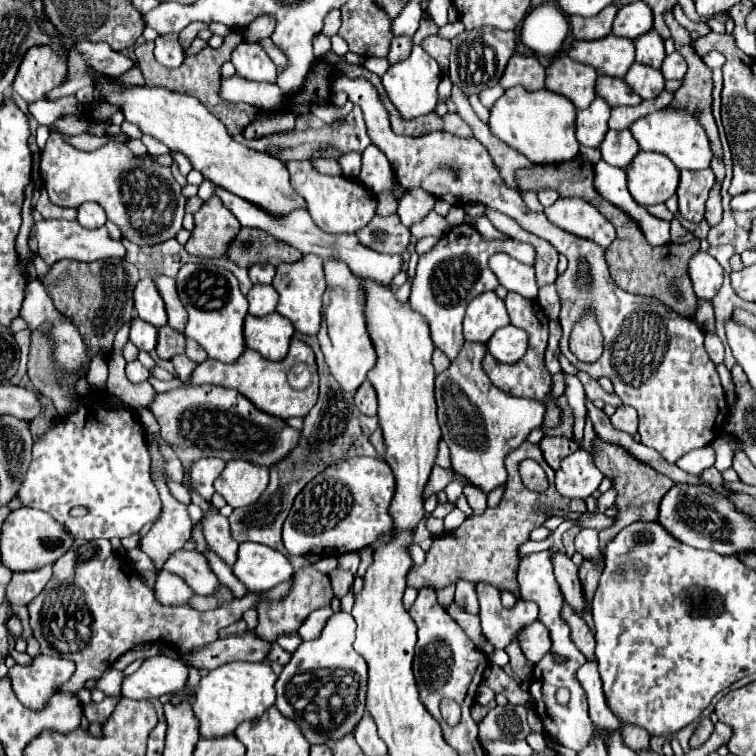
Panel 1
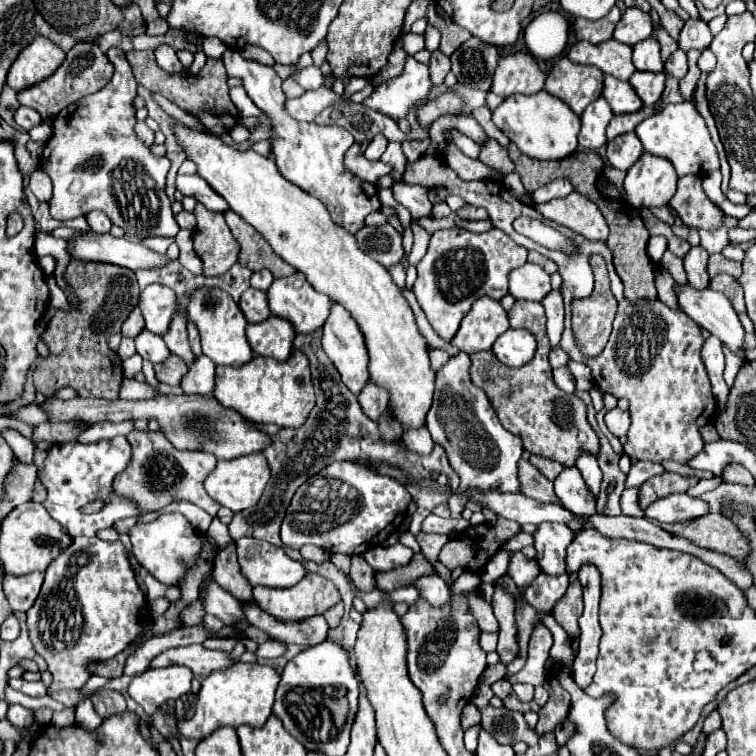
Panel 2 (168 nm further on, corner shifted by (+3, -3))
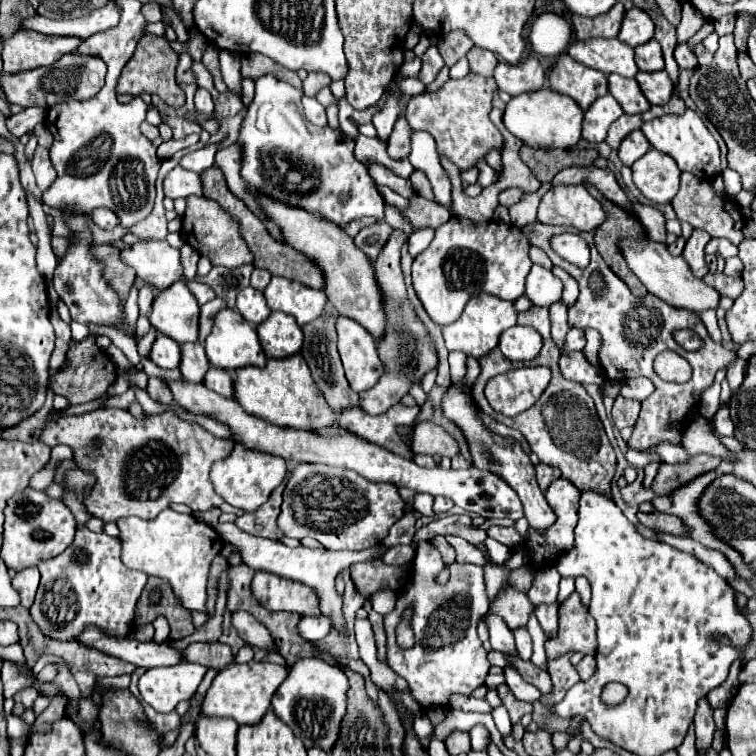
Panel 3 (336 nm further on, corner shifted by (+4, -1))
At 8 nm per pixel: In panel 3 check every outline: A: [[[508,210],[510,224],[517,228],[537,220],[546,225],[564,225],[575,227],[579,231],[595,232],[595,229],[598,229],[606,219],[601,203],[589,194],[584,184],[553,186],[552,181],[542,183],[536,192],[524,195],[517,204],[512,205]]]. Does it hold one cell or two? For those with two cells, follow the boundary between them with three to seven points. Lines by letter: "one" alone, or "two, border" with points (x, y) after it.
A: two, border (553, 187), (540, 199), (537, 206), (536, 219)

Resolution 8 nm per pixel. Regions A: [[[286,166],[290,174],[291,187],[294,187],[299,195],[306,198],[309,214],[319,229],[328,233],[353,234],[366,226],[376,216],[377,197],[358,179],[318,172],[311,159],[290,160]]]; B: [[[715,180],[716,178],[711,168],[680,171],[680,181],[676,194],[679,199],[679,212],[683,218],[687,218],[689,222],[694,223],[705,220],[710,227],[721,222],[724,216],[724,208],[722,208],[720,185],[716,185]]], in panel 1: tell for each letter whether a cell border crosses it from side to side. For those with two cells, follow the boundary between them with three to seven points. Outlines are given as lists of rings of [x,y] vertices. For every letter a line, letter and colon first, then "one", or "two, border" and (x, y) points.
A: one
B: two, border (715, 185), (710, 189), (705, 202), (704, 219)

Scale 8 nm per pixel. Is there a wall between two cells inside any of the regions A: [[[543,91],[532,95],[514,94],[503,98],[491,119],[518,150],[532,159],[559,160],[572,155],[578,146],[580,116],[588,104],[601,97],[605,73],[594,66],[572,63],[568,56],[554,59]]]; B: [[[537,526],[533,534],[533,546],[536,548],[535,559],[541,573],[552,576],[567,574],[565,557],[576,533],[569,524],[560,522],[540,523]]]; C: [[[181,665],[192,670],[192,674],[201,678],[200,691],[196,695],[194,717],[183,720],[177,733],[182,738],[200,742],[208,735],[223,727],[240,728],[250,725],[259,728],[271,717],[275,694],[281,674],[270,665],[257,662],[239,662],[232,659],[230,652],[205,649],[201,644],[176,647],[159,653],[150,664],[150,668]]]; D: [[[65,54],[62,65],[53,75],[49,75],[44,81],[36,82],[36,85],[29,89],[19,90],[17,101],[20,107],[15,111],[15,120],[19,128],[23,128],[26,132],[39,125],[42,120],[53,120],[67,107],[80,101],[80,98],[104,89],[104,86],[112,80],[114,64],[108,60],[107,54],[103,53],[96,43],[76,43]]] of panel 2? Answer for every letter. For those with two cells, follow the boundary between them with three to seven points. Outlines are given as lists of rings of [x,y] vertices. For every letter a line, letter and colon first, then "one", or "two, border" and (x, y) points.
A: two, border (543, 90), (560, 98), (579, 116)
B: one
C: two, border (238, 662), (216, 669), (201, 679)
D: two, border (20, 106), (24, 104), (33, 108), (42, 119)

